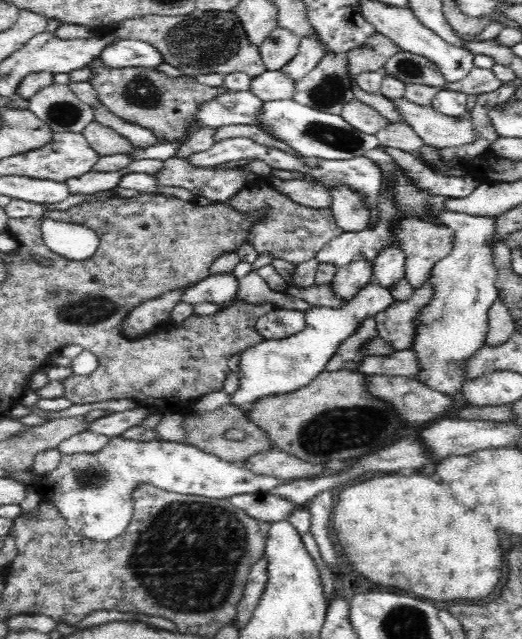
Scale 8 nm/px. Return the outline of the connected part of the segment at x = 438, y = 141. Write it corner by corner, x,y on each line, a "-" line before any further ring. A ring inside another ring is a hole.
405,96
399,99
394,99
394,104
404,117
404,121
417,132
417,135
421,137
421,140
425,145
431,145
439,149
445,147
461,147
461,145
469,145
469,143
475,143
475,135
479,133
477,122
473,121
470,116
463,117
451,117
438,111
435,111
433,106
421,106
413,103

